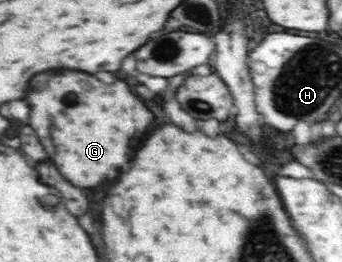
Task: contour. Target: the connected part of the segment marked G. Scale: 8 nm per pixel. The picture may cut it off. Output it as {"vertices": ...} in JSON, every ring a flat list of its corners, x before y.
{"vertices":[[51,71,37,79,43,87,29,101,31,125,53,163,75,187,91,189,107,183,127,163,131,145,139,143,155,123,151,107,143,105,141,97,123,81,105,85,97,77,79,71]]}

